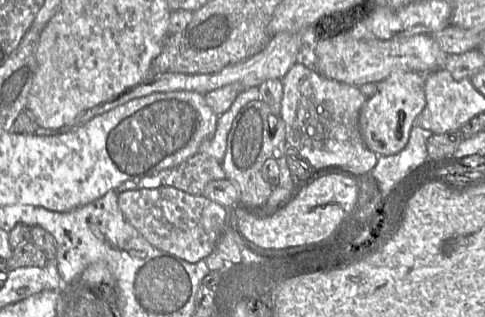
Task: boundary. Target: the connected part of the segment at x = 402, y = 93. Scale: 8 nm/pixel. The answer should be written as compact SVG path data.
M395 71L377 83L373 96L360 110L358 125L366 146L378 156L399 153L407 145L417 116L426 105L424 75L411 71Z

